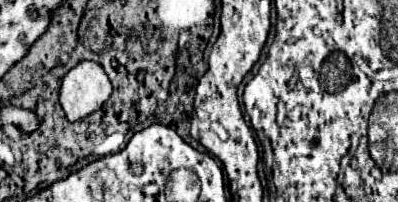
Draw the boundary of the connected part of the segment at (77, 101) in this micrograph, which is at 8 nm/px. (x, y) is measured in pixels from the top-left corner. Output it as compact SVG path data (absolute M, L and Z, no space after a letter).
M81 61L63 77L61 105L69 121L79 121L99 109L111 95L113 87L95 61Z

